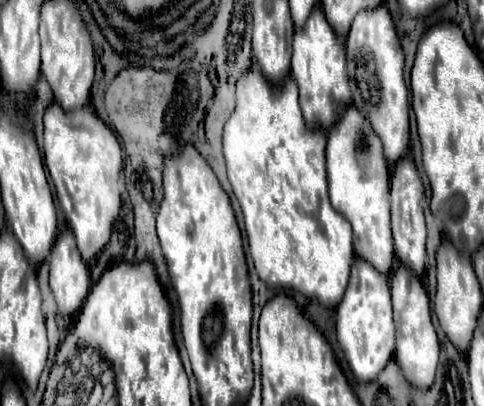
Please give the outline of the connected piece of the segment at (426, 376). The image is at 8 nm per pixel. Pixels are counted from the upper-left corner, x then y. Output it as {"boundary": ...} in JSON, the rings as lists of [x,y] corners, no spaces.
{"boundary":[[[397,266],[391,276],[391,298],[393,298],[393,320],[397,328],[397,344],[395,344],[395,360],[399,360],[399,368],[415,388],[429,388],[435,380],[435,370],[439,362],[439,340],[429,314],[429,296],[411,270]]]}

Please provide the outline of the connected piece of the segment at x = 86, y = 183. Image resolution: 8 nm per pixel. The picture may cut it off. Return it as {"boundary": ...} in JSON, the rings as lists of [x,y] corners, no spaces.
{"boundary":[[[51,104],[45,112],[43,152],[59,204],[63,208],[67,226],[77,240],[83,262],[93,264],[105,244],[111,240],[113,222],[121,208],[121,146],[113,130],[95,116],[91,106],[79,112],[63,112],[59,104]]]}

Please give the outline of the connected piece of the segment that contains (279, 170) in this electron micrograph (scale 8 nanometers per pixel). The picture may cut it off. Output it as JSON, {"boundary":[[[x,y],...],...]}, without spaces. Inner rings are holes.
{"boundary":[[[249,68],[241,80],[237,82],[237,106],[235,112],[231,114],[231,118],[227,120],[225,128],[223,128],[223,154],[227,160],[227,176],[231,182],[231,188],[241,204],[243,216],[245,216],[245,232],[247,232],[247,240],[249,240],[249,252],[253,258],[253,266],[257,270],[257,276],[261,282],[265,282],[267,286],[289,286],[299,290],[305,296],[317,298],[321,306],[325,308],[335,308],[339,304],[339,300],[343,298],[343,288],[347,288],[347,276],[353,264],[353,244],[351,244],[351,224],[347,224],[345,216],[339,216],[339,212],[335,212],[331,208],[329,196],[327,196],[327,166],[325,166],[325,146],[327,146],[327,136],[321,130],[309,130],[303,122],[301,116],[301,108],[299,108],[299,100],[297,100],[297,88],[295,88],[295,80],[287,78],[285,84],[273,86],[269,84],[263,74],[259,72],[259,68]]]}

